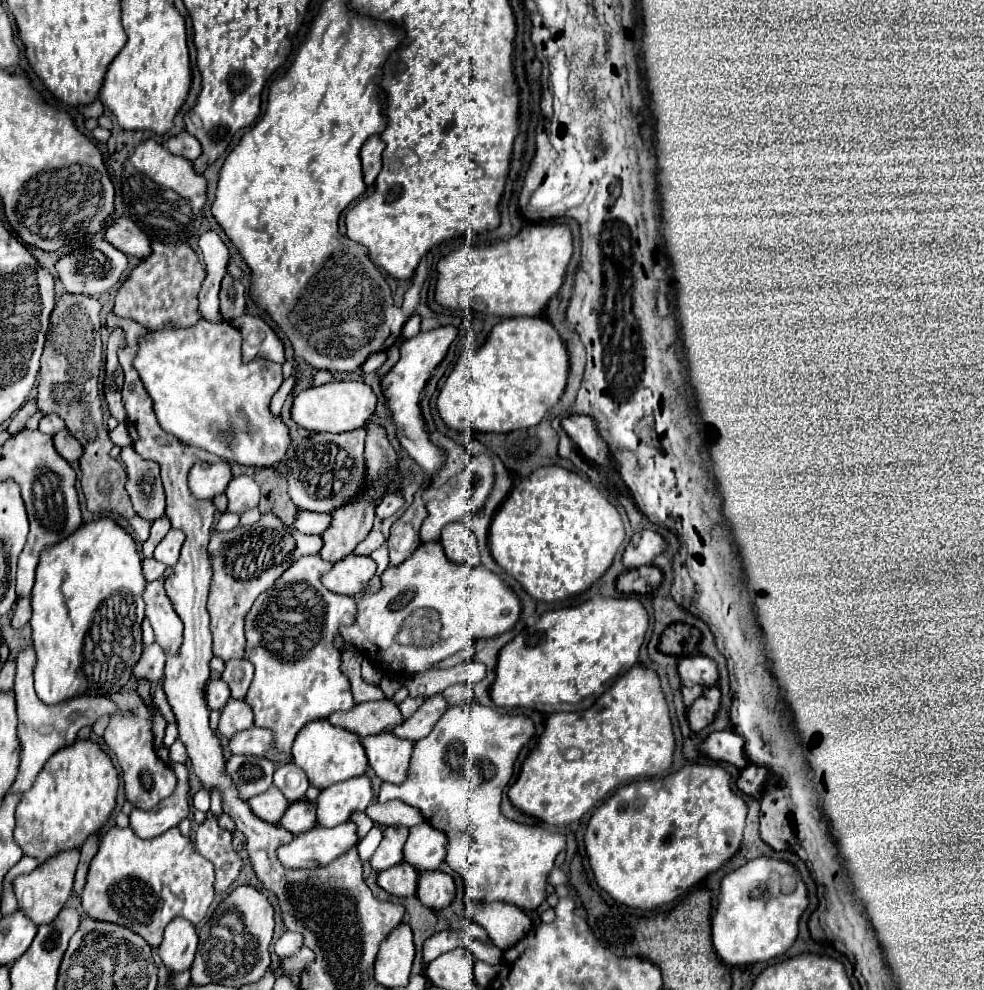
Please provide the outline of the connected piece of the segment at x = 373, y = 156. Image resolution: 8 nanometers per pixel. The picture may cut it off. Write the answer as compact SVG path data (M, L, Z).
M379 135L369 137L361 147L361 163L363 163L363 177L365 185L373 185L379 171L381 171L381 153L385 149L385 143L379 139Z

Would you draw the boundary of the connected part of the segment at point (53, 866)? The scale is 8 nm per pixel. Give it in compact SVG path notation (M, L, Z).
M77 849L57 853L57 855L49 857L45 863L41 863L37 869L33 869L31 873L19 875L13 881L13 893L17 897L17 905L33 923L37 923L37 925L51 923L57 917L57 913L63 909L63 905L73 889L73 877L75 877L77 863L79 863Z

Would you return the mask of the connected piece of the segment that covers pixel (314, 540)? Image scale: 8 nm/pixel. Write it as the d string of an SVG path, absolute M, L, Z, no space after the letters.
M263 513L261 519L249 527L235 527L233 531L213 531L207 552L213 569L207 611L211 615L213 655L231 661L245 657L245 615L259 593L267 591L293 561L309 553L321 551L321 537L303 535L287 527L275 513Z

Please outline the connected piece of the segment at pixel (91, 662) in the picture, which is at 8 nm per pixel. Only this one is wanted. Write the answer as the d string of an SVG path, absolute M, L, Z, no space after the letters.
M111 517L83 523L65 541L41 551L31 593L33 617L29 623L37 653L35 691L43 703L61 703L87 691L89 695L109 695L125 687L143 649L141 621L145 617L145 603L141 595L145 585L135 541Z

